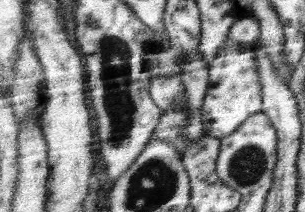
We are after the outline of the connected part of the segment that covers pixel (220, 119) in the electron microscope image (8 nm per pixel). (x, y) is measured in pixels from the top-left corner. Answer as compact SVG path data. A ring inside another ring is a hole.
M229 40L222 48L219 57L211 63L210 90L202 110L204 131L210 136L225 139L237 132L249 118L263 111L265 89L260 66L258 66L258 49L242 46L239 42Z

